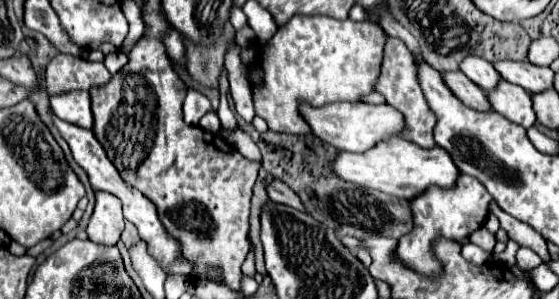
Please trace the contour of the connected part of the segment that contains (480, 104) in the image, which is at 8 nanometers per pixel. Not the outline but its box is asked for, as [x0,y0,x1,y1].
[441,71,491,111]

